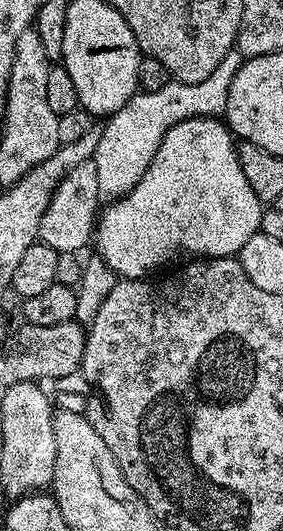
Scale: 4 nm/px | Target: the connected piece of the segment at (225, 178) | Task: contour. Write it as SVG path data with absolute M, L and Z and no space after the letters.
M219 117L186 119L167 130L161 145L157 149L157 153L153 157L153 161L149 161L149 169L145 169L145 177L141 177L141 181L137 181L135 188L129 194L124 195L122 199L108 202L102 208L101 214L97 219L93 243L94 246L99 246L99 251L97 251L98 258L102 259L104 265L119 279L146 279L159 273L154 273L154 271L159 271L162 267L169 266L174 259L198 261L200 259L226 259L238 256L241 245L245 245L245 241L249 241L249 237L253 237L261 230L264 210L264 204L260 203L257 193L253 193L245 173L241 170L237 143L232 136L231 128L227 126L226 122Z

